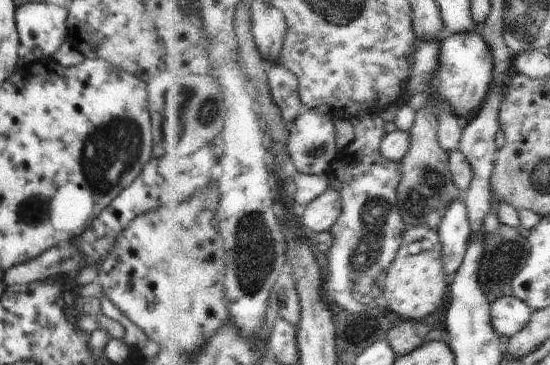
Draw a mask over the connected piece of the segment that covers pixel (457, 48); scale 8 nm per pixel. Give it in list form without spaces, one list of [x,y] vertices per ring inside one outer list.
[[[478,25],[474,32],[459,34],[443,41],[441,65],[438,67],[438,75],[432,81],[432,87],[461,119],[477,116],[491,91],[495,68],[494,51],[486,40],[485,26]]]

